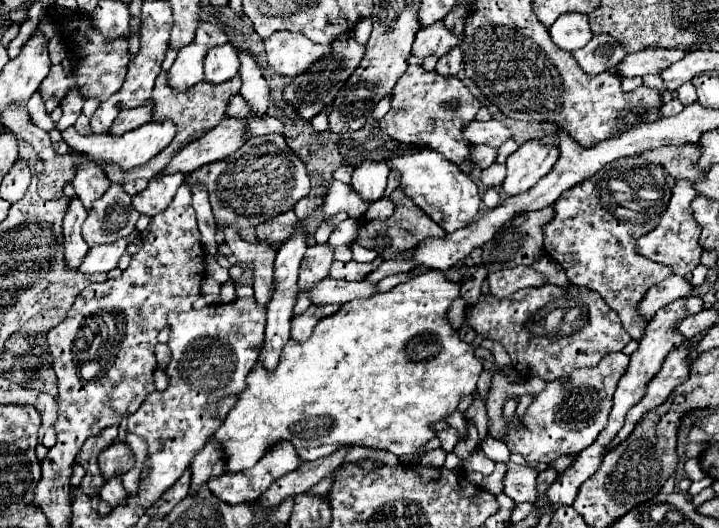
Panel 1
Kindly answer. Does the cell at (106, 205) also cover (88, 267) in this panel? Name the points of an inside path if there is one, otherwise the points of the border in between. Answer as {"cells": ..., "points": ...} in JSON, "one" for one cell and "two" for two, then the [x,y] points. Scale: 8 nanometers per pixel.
{"cells":"two","points":[[89,248],[103,244],[115,243],[116,241],[118,241],[118,239],[126,238]]}

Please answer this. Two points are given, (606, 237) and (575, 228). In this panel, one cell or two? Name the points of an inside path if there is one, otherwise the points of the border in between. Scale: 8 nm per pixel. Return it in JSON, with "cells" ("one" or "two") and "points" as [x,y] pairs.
{"cells":"one","points":[[588,230],[577,224]]}

